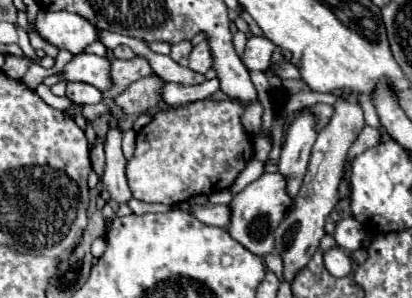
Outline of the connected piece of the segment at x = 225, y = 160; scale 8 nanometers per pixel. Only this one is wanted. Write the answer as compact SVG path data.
M234 99L196 101L178 109L160 111L138 131L136 151L126 163L132 197L146 203L176 205L192 195L228 189L252 157L252 139L240 125L244 105Z

